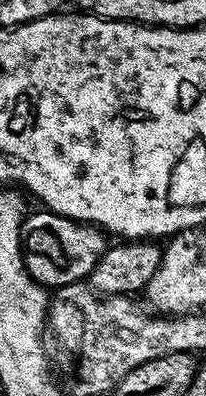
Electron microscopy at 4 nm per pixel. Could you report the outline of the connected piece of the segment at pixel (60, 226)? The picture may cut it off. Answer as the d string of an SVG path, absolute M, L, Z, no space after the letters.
M37 209L37 212L26 214L21 224L21 249L25 256L27 273L36 283L46 289L66 287L69 283L88 280L89 274L107 250L106 232L87 223L77 223L74 219L64 219L53 211Z

